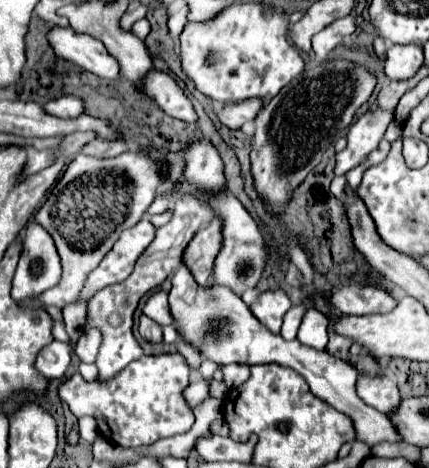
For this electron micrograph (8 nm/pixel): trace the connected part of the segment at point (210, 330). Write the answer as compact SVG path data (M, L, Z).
M179 265L175 273L171 275L171 291L169 291L169 305L171 315L175 317L175 325L183 337L199 347L203 355L207 355L215 363L247 363L247 365L265 365L265 363L277 363L283 367L289 367L303 375L303 379L309 383L309 389L315 397L325 401L327 405L335 407L337 411L349 415L355 423L357 439L363 441L369 447L375 447L379 443L401 443L403 437L391 421L381 415L379 411L371 409L367 403L363 403L355 393L355 379L357 371L353 365L331 357L327 351L317 351L313 347L301 345L297 339L285 341L279 333L271 333L269 329L263 329L259 321L255 321L255 315L247 309L247 305L231 291L213 291L213 289L201 289L195 279L191 277L191 271L187 265Z

